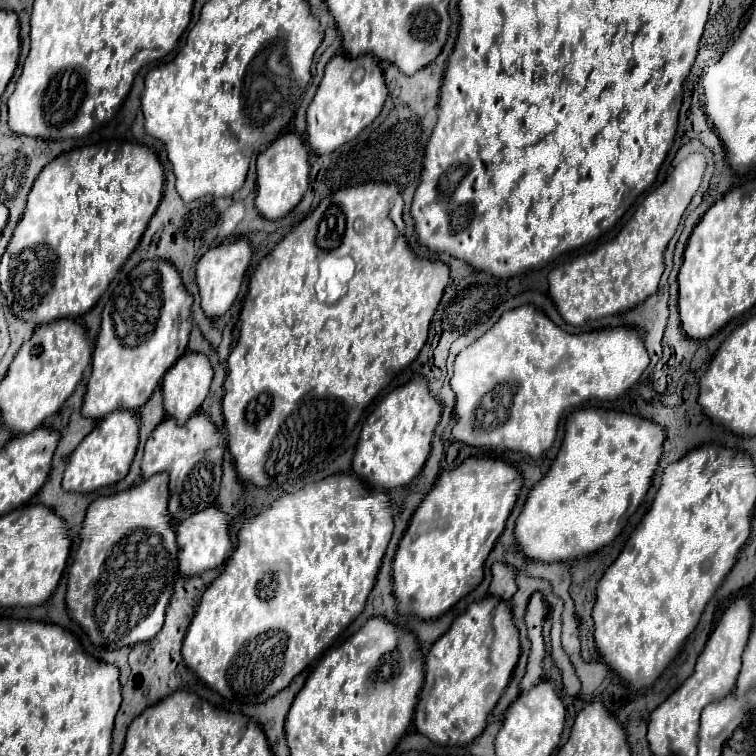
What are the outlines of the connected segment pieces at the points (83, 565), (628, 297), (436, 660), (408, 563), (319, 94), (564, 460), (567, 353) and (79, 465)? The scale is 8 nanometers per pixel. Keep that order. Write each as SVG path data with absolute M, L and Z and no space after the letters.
M166 472L88 506L80 530L82 540L68 568L66 608L96 648L118 650L148 642L160 632L178 574L178 548L166 508Z
M690 154L680 162L680 166L674 168L672 176L662 186L658 186L644 198L644 202L638 206L634 216L614 240L550 272L550 296L556 302L560 316L570 326L582 326L588 320L598 320L602 316L632 310L656 292L660 276L664 272L664 250L704 178L704 170L704 156Z
M490 596L472 602L468 610L452 622L450 630L434 642L434 646L426 656L426 678L414 714L416 730L436 744L444 742L440 746L464 746L474 738L478 738L486 728L490 710L496 706L498 698L502 696L502 692L510 682L518 656L520 656L518 630L512 622L512 612L508 602L500 602L500 598L490 598Z
M468 458L458 468L440 474L434 488L416 508L412 522L396 550L392 564L392 586L396 596L396 610L400 614L412 614L424 620L438 618L482 582L484 560L488 558L490 550L504 530L506 518L518 498L520 486L522 476L510 464L492 458Z
M334 56L324 70L324 78L312 98L306 120L308 120L308 146L316 154L330 154L342 144L354 140L380 112L388 96L382 66L374 56Z
M578 408L568 414L562 446L548 474L530 490L524 510L516 520L516 542L536 562L568 562L588 556L610 544L624 528L626 518L642 504L652 474L662 454L666 432L640 416L626 412L604 412L602 408Z
M532 304L512 308L476 342L466 346L454 362L450 386L456 394L452 436L468 446L506 448L538 458L554 440L560 416L586 400L620 398L648 366L648 352L642 334L634 328L604 328L584 334L568 334L558 328L542 310Z
M114 410L104 420L100 420L96 428L72 452L68 466L64 470L64 480L62 480L64 490L84 494L120 482L128 474L128 468L134 460L138 446L138 428L140 428L140 420L136 412L130 410Z

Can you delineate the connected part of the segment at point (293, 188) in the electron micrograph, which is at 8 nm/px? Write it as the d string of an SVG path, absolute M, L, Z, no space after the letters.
M294 132L282 134L264 152L258 154L256 168L258 168L256 208L268 220L284 218L302 200L302 196L308 190L310 164L308 164L308 150L306 150L304 142Z

